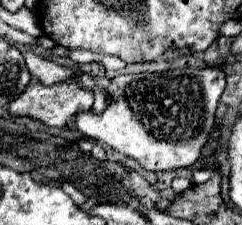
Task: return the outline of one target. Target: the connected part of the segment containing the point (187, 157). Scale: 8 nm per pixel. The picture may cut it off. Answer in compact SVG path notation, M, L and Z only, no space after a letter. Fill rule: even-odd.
M222 67L204 69L168 69L164 73L140 73L140 75L118 75L112 79L116 85L114 103L106 107L102 115L92 111L76 115L76 127L82 135L102 141L114 151L136 159L146 171L176 171L192 167L202 153L202 147L210 139L216 123L216 107L220 95L226 87L226 77Z

